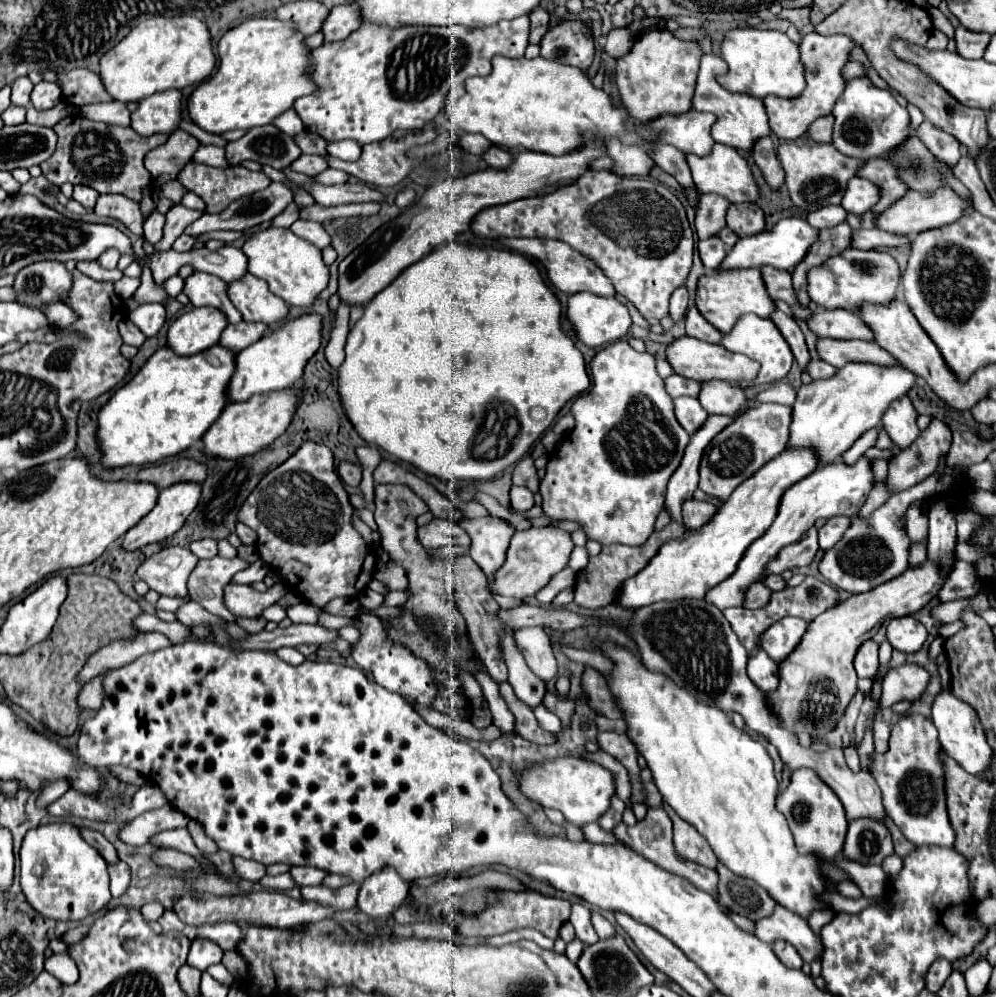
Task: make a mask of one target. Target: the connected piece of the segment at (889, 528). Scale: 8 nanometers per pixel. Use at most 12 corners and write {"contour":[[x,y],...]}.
{"contour":[[942,476],[898,492],[852,518],[824,552],[822,576],[852,594],[908,568],[910,540],[898,518],[938,494]]}

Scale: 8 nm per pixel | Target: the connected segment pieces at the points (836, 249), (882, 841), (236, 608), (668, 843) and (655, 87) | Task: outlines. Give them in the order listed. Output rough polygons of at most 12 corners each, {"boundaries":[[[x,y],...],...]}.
{"boundaries":[[[848,222],[820,230],[792,282],[802,304],[810,304],[806,274],[850,246]],[[874,820],[848,826],[842,856],[882,864],[894,854],[888,828]],[[228,584],[224,604],[234,616],[260,616],[286,594]],[[650,806],[616,834],[656,866],[716,898],[718,874],[676,854],[672,820]],[[634,38],[616,84],[638,124],[690,110],[702,48]]]}

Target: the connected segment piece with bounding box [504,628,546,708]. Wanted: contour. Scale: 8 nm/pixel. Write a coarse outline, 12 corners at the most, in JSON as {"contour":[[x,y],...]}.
{"contour":[[504,634],[508,682],[530,708],[542,702],[546,684]]}

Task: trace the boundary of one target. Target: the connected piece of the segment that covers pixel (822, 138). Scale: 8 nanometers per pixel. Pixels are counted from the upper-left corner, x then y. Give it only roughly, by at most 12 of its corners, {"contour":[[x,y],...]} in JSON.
{"contour":[[832,114],[816,118],[808,136],[814,142],[832,142]]}

